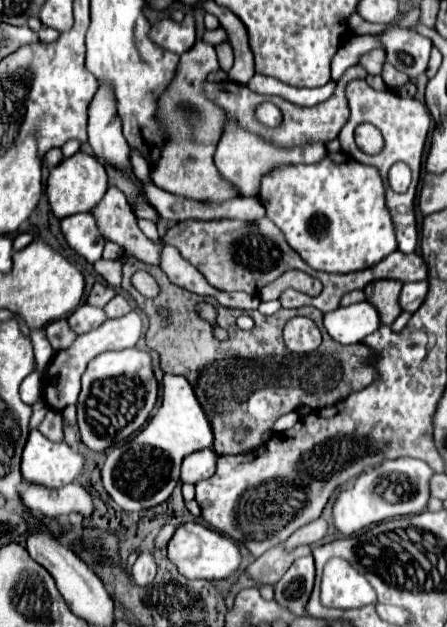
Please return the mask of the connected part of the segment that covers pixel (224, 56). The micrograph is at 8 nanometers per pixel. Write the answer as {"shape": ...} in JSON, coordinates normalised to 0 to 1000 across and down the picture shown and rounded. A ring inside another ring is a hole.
{"shape":[[[497,65],[497,69],[488,69],[479,78],[483,78],[483,85],[488,85],[492,107],[497,107],[501,113],[515,113],[515,107],[519,107],[519,75],[515,75],[515,69],[510,69],[510,65]]]}

